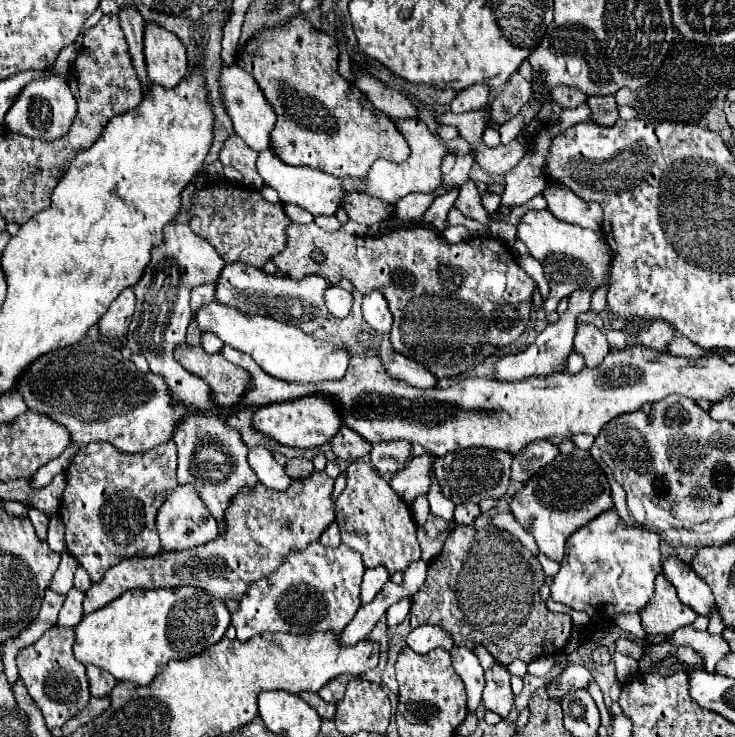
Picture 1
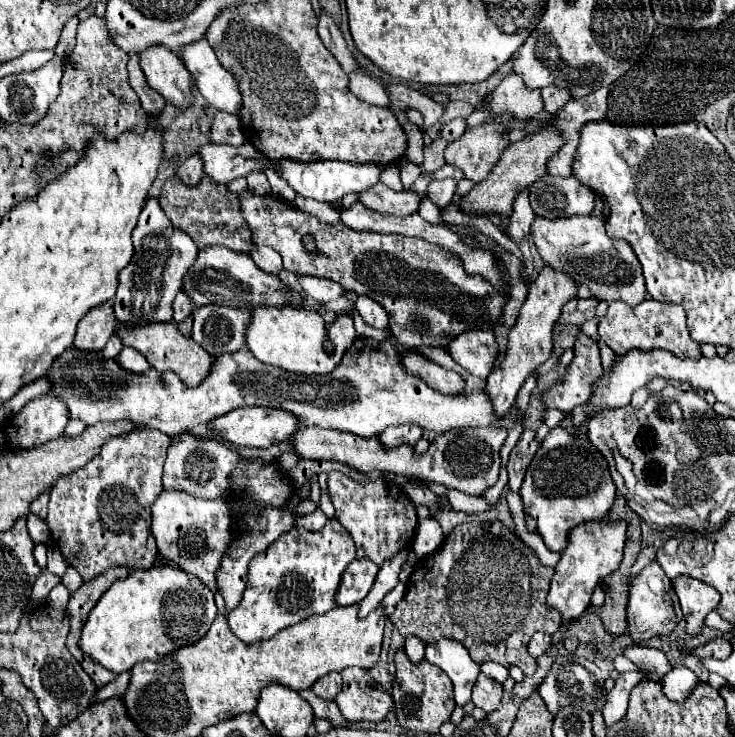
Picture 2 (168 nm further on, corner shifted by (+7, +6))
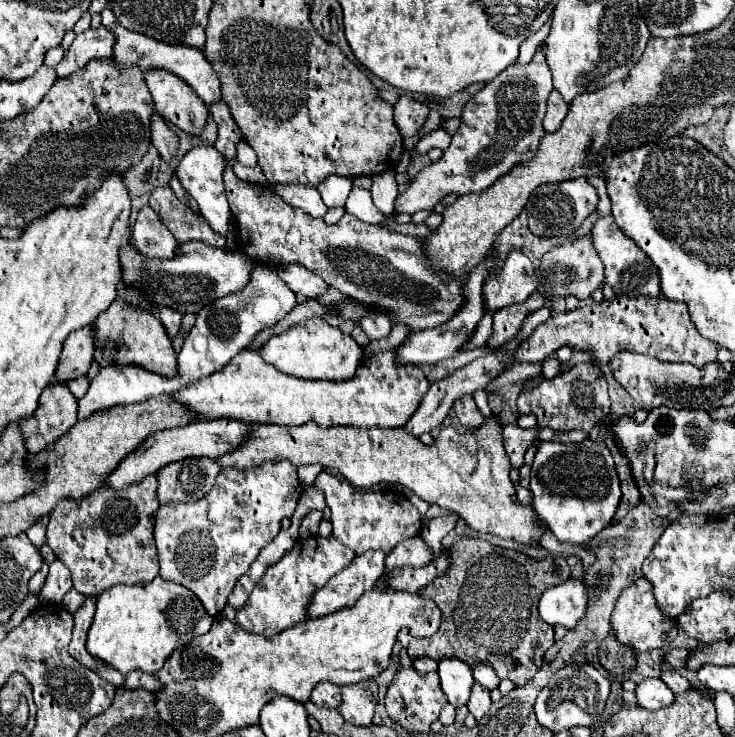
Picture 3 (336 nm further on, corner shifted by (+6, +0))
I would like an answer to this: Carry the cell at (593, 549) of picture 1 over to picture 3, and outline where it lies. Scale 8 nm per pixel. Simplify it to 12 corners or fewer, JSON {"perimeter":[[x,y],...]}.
{"perimeter":[[586,585],[546,589],[538,609],[548,625],[570,629],[586,613]]}

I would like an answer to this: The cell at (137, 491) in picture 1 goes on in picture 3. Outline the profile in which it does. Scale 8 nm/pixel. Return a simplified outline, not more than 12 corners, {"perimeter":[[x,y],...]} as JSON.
{"perimeter":[[156,475],[50,513],[76,591],[150,583]]}

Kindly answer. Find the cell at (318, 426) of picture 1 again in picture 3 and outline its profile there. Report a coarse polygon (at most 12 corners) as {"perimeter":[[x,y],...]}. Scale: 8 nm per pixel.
{"perimeter":[[200,419],[154,433],[104,479],[142,481],[168,463],[220,457],[250,425]]}

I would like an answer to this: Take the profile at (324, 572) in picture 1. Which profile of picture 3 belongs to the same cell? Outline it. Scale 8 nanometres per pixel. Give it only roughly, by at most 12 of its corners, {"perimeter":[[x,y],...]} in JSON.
{"perimeter":[[310,537],[256,583],[236,621],[274,637],[306,621],[316,589],[352,563]]}

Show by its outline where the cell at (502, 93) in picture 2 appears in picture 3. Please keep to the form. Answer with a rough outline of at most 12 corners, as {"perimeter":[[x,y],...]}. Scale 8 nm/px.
{"perimeter":[[540,47],[464,105],[440,161],[396,199],[400,213],[482,193],[530,161],[546,133]]}

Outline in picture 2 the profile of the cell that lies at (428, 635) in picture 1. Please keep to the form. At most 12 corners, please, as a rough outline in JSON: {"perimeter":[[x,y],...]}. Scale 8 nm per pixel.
{"perimeter":[[409,635],[405,651],[413,663],[417,663],[425,653],[423,641]]}

